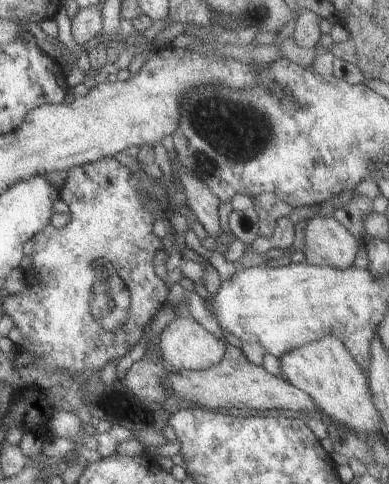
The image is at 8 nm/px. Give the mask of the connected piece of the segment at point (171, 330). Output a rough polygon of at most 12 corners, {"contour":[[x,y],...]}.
{"contour":[[192,316],[175,318],[158,338],[175,371],[207,369],[226,345]]}

